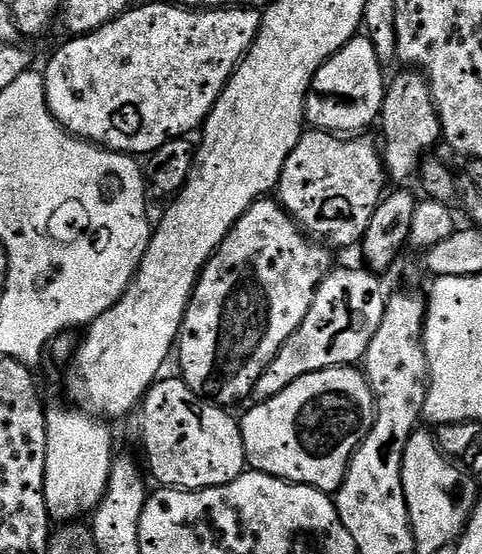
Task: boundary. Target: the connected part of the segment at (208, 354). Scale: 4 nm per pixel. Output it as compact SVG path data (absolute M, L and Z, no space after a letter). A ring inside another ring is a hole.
M260 199L254 201L245 211L245 215L241 215L241 219L237 219L237 223L231 228L227 238L222 241L219 248L215 250L215 254L207 261L207 266L203 268L199 275L199 284L195 286L195 290L191 293L191 301L187 304L187 313L183 316L183 326L179 329L179 340L177 342L177 357L179 353L180 369L178 372L181 374L181 380L198 397L220 407L232 407L231 405L237 404L238 401L243 401L246 397L250 398L255 392L255 384L259 376L269 367L271 360L279 354L283 344L294 335L297 327L301 327L305 315L309 315L309 307L313 303L315 292L319 290L320 283L327 278L328 273L333 268L331 256L333 256L333 253L330 248L324 247L305 236L303 230L296 225L295 220L287 214L287 210L279 204L278 200Z

